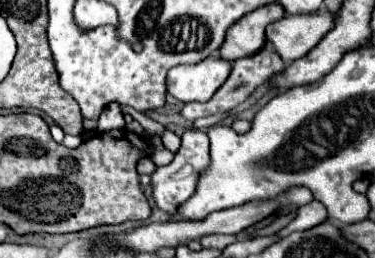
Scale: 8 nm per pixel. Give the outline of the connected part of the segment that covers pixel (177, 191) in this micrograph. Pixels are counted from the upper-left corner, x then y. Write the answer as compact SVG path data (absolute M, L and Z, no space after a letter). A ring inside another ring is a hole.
M187 129L181 137L181 147L175 153L175 159L165 165L165 167L157 167L151 173L151 187L153 187L153 201L155 205L175 217L177 209L195 193L197 189L197 177L201 177L201 173L209 167L209 137L205 131L197 131L197 129Z

